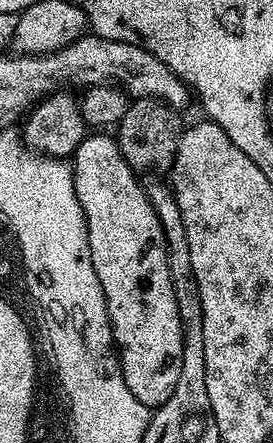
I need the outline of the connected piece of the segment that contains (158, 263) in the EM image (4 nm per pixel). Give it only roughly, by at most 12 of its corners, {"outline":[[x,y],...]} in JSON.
{"outline":[[117,138],[74,188],[122,376],[157,409],[182,330],[160,221]]}

